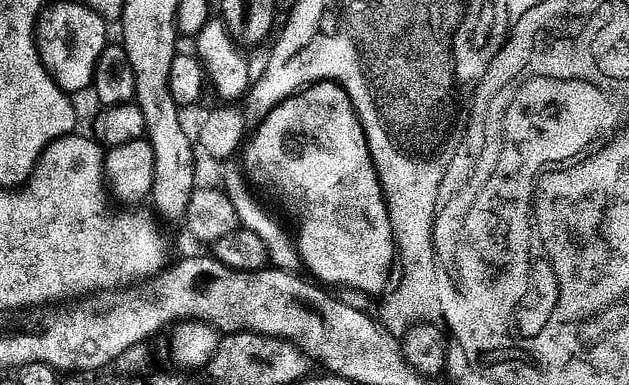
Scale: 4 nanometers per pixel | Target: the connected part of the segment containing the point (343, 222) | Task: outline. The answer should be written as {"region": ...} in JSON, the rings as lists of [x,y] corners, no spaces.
{"region":[[[318,82],[267,111],[264,123],[256,130],[256,139],[243,151],[243,173],[253,187],[265,186],[284,201],[300,225],[298,247],[307,273],[325,287],[345,286],[376,294],[392,274],[392,261],[397,261],[396,237],[392,233],[388,201],[380,183],[380,173],[372,159],[364,126],[352,103],[352,97],[339,82]]]}

